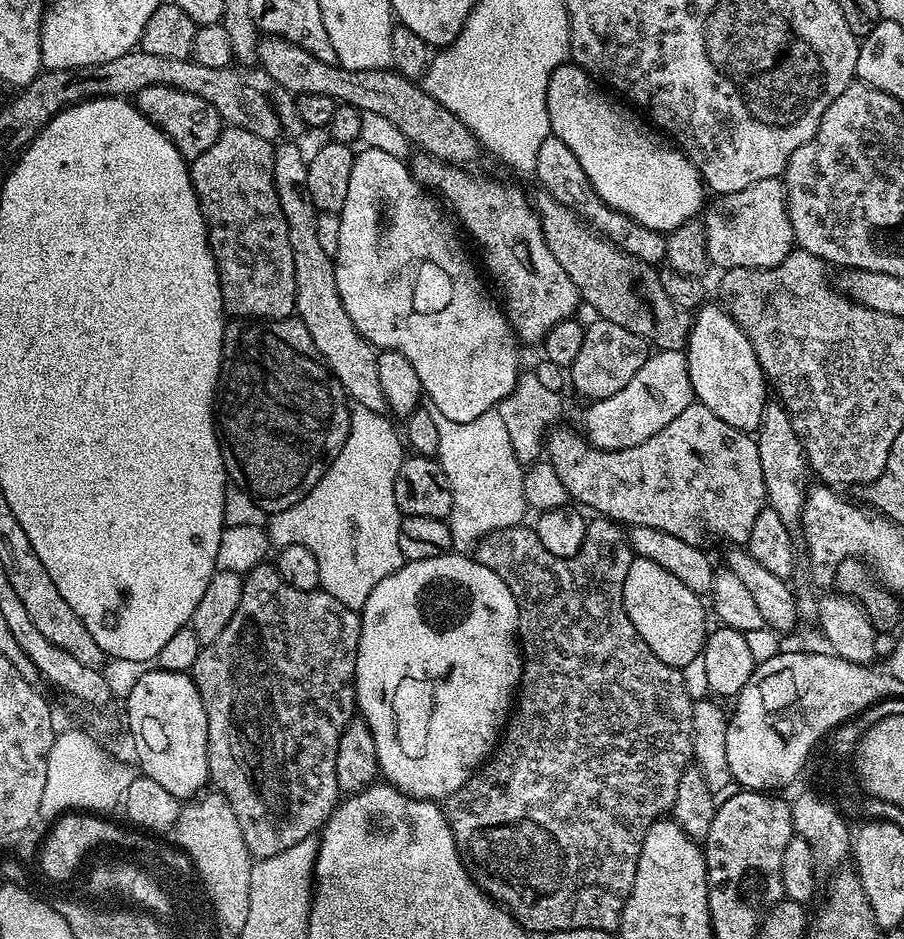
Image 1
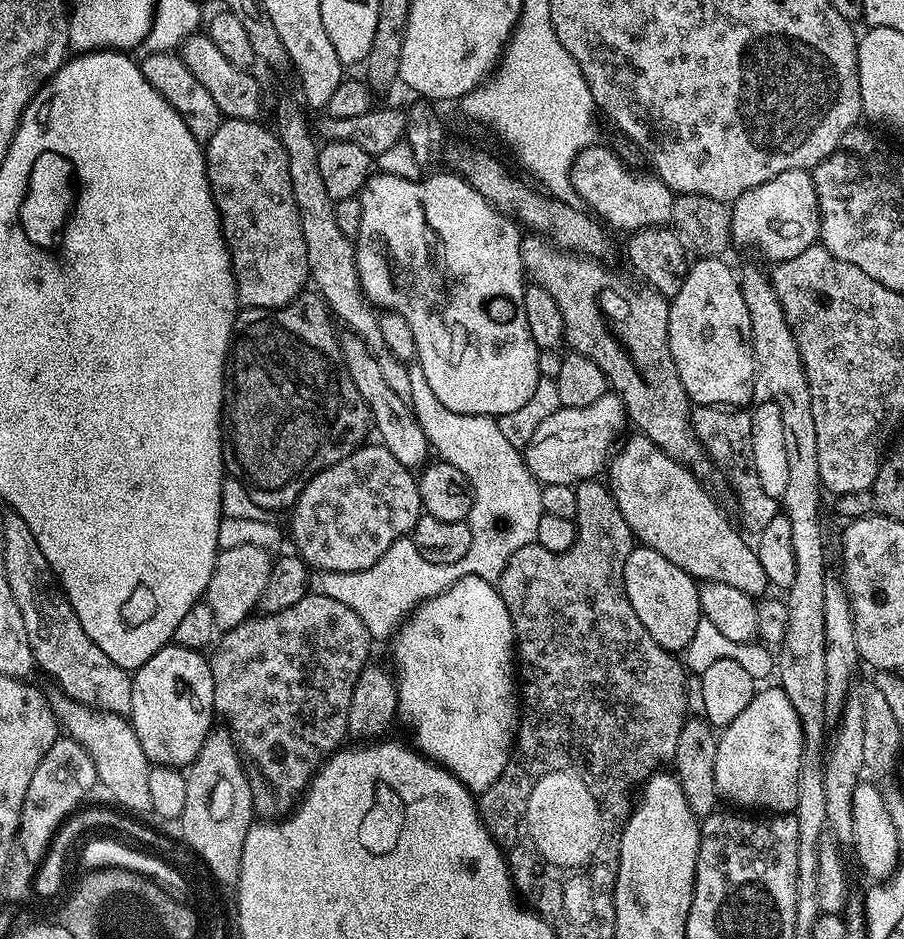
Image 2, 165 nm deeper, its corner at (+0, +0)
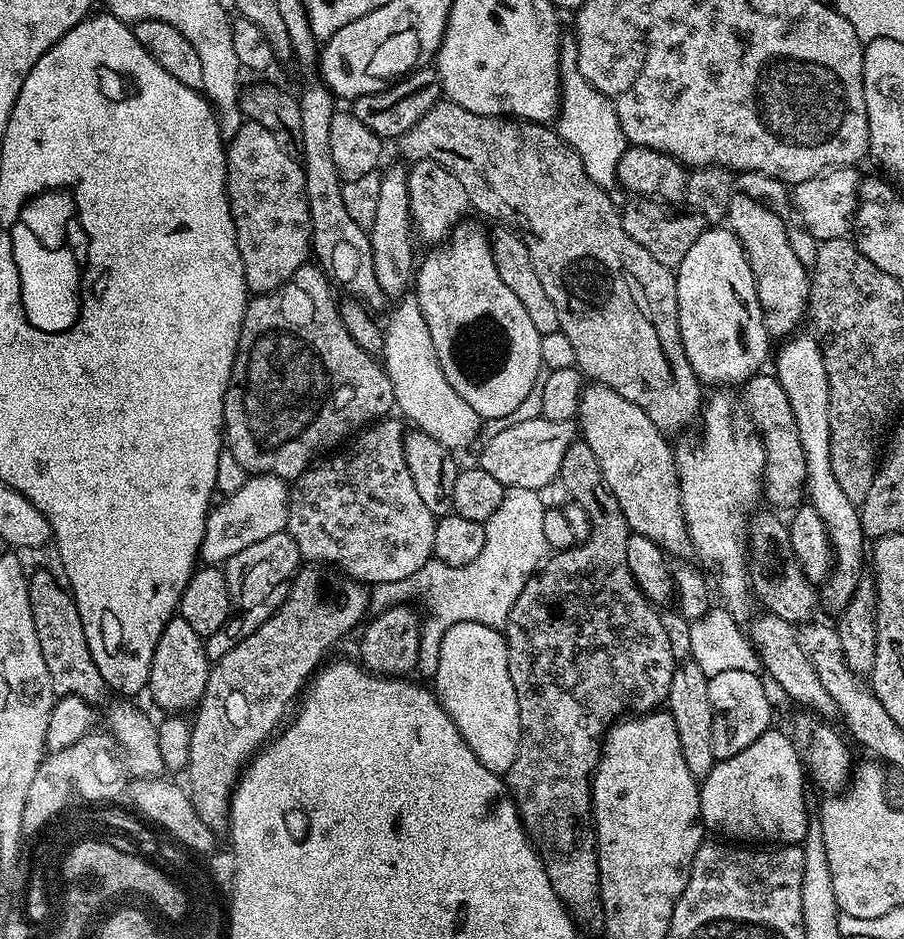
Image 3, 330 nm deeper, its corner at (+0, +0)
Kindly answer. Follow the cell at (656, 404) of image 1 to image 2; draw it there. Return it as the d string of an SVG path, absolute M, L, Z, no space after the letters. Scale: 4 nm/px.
M605 394L592 405L581 408L560 407L538 426L534 436L522 449L524 462L532 477L539 480L541 485L575 486L582 480L599 477L621 439L620 431L624 424L626 409L615 394Z

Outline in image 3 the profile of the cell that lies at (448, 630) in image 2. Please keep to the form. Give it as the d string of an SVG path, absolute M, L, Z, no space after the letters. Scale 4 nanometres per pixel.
M463 620L450 626L442 638L434 691L478 762L491 772L508 773L520 745L521 716L517 692L510 679L505 633L477 620Z

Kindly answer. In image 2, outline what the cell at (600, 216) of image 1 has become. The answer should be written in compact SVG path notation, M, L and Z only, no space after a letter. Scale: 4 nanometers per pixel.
M597 142L584 149L572 165L572 185L576 196L584 199L583 203L608 226L613 224L616 228L635 230L667 225L672 218L672 189L667 188L651 171L639 172L624 164L618 153L603 148L602 144Z

